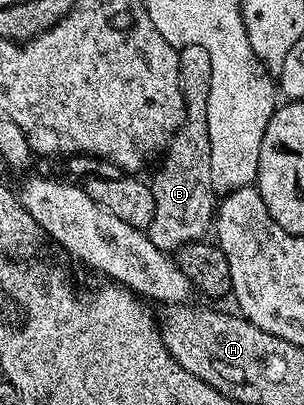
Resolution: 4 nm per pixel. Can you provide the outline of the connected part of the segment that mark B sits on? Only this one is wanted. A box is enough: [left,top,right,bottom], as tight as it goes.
[147,45,214,251]

